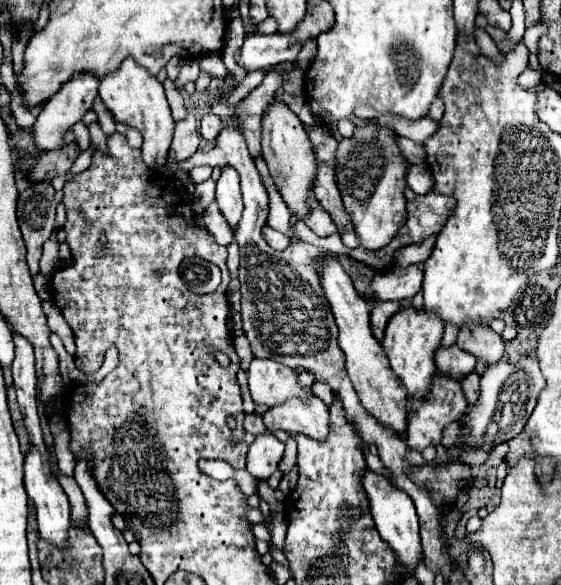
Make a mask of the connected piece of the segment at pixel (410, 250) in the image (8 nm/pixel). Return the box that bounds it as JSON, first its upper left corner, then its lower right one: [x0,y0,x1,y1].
[394,237,436,267]

